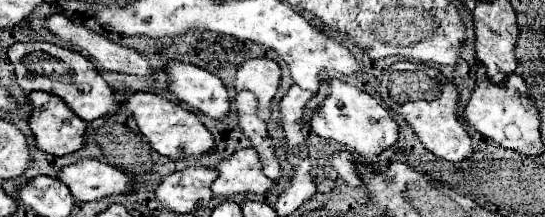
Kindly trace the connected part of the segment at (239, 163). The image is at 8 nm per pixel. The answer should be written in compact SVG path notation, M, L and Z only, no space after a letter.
M240 149L232 153L230 159L222 161L216 171L220 177L212 185L216 195L236 195L236 193L268 193L274 187L274 181L268 179L260 167L260 155L256 149Z

